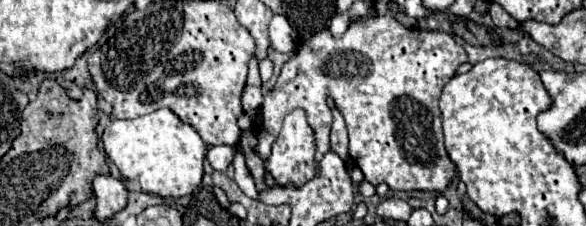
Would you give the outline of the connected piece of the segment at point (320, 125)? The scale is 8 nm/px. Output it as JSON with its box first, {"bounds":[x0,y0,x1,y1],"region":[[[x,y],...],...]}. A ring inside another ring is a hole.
{"bounds":[256,17,466,193],"region":[[[374,17],[352,23],[340,39],[334,39],[328,29],[316,33],[284,63],[274,89],[264,95],[260,107],[264,123],[256,151],[266,161],[284,115],[302,107],[316,133],[316,159],[320,161],[330,149],[332,113],[326,103],[330,95],[346,119],[350,155],[368,183],[386,183],[392,191],[442,193],[456,177],[456,167],[444,147],[438,99],[444,85],[466,61],[466,51],[452,35],[430,29],[408,29],[394,17]]]}

